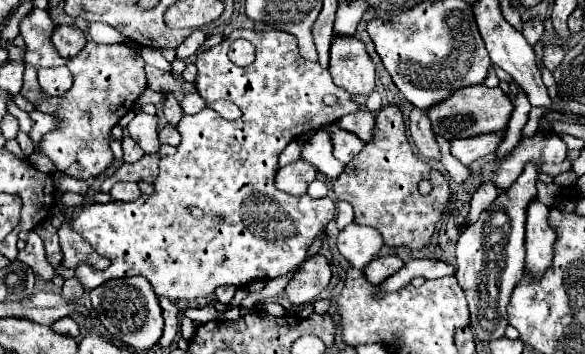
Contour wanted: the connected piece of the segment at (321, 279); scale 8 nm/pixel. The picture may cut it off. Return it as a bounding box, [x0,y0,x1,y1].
[286,255,332,305]

